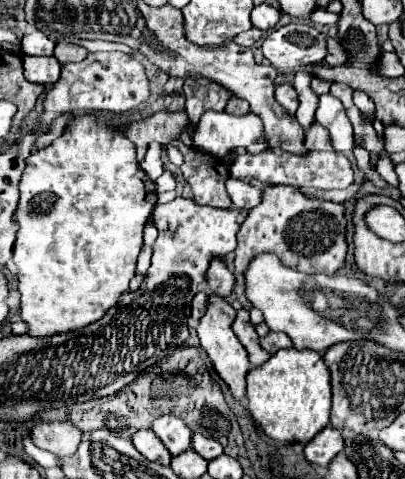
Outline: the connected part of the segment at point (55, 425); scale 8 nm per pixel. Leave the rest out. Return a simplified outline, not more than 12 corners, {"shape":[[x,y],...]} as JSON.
{"shape":[[40,422],[32,442],[58,458],[72,456],[82,432],[70,422]]}

